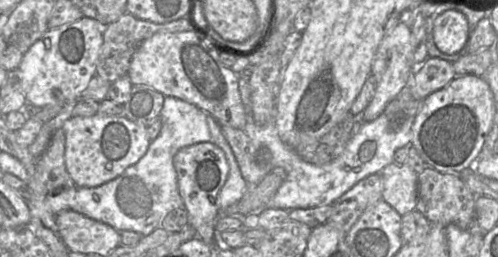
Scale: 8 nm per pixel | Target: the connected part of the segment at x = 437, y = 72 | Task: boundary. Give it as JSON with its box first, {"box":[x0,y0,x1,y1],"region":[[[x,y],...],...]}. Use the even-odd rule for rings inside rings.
{"box":[407,57,455,101],"region":[[[428,57],[423,68],[412,76],[407,86],[414,99],[423,101],[430,94],[446,87],[455,77],[453,63]]]}

